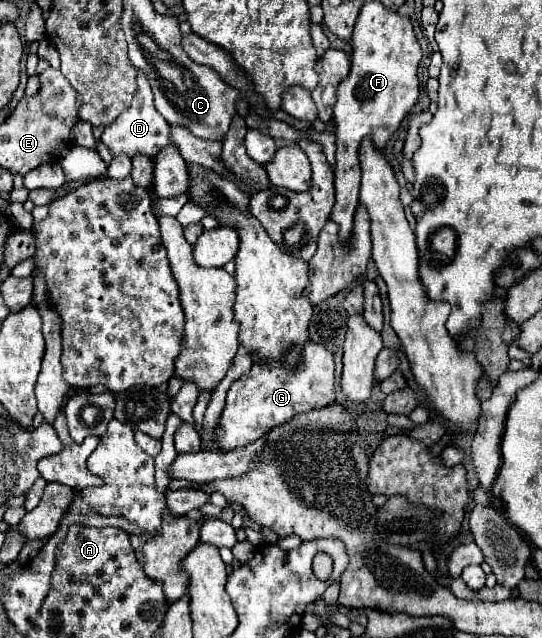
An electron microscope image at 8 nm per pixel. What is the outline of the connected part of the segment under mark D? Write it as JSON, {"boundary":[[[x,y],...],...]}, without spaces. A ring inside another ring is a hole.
{"boundary":[[[138,70],[136,76],[136,84],[138,84],[138,92],[134,94],[134,100],[130,104],[130,108],[126,108],[126,112],[122,112],[114,124],[110,124],[104,134],[102,134],[102,142],[112,150],[114,156],[126,152],[128,156],[134,156],[136,152],[142,152],[150,158],[154,158],[166,144],[170,144],[168,132],[170,132],[170,124],[164,120],[164,116],[154,108],[154,96],[152,96],[152,88],[150,82],[146,80],[146,74],[142,70]]]}

